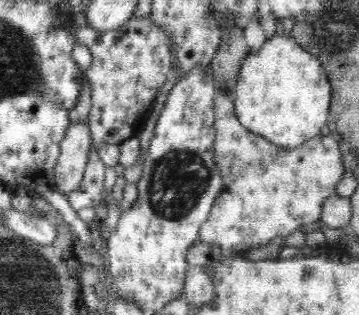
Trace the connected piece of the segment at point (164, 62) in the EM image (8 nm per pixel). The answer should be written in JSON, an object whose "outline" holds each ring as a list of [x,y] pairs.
{"outline":[[[132,18],[118,28],[100,31],[90,27],[81,28],[74,20],[78,44],[89,48],[92,64],[86,70],[88,87],[91,88],[91,108],[88,129],[91,132],[91,153],[84,177],[76,191],[68,194],[70,205],[76,211],[96,208],[105,198],[105,177],[109,168],[98,156],[99,148],[109,143],[120,144],[124,140],[138,137],[146,128],[149,119],[149,104],[155,100],[167,82],[173,66],[170,45],[163,30],[152,18]]]}

